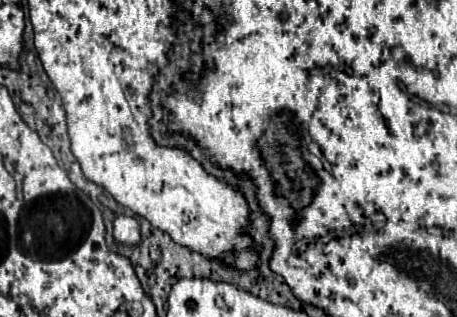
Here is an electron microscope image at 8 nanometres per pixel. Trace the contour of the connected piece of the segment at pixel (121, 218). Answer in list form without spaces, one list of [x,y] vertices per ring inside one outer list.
[[[118,214],[114,218],[114,240],[124,246],[138,246],[142,240],[138,220],[134,216]]]

